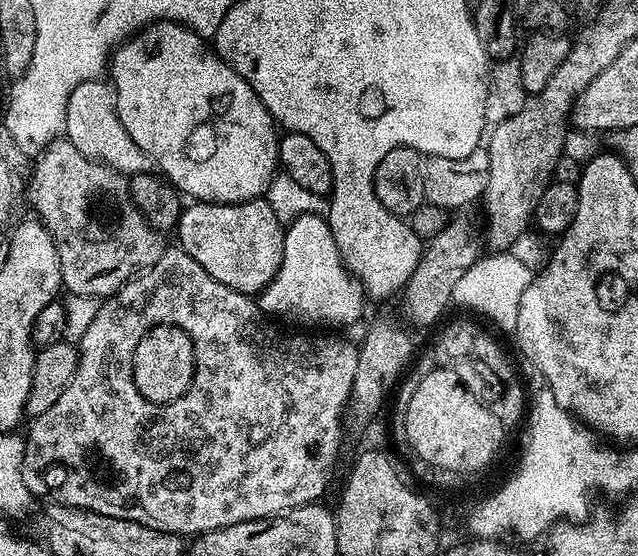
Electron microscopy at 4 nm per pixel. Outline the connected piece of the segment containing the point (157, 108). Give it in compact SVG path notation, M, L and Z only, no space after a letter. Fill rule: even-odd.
M167 21L150 23L113 50L110 56L110 75L111 71L110 86L114 92L116 112L126 133L130 133L134 145L138 145L138 149L142 149L155 166L156 163L160 166L159 174L167 179L177 191L185 196L193 195L191 197L193 200L213 203L245 203L251 199L259 199L267 192L269 185L272 184L272 178L278 173L280 162L280 139L278 134L276 135L278 124L266 109L266 105L262 105L262 101L254 93L254 89L250 89L248 82L228 62L220 58L201 35L195 35L182 23Z

